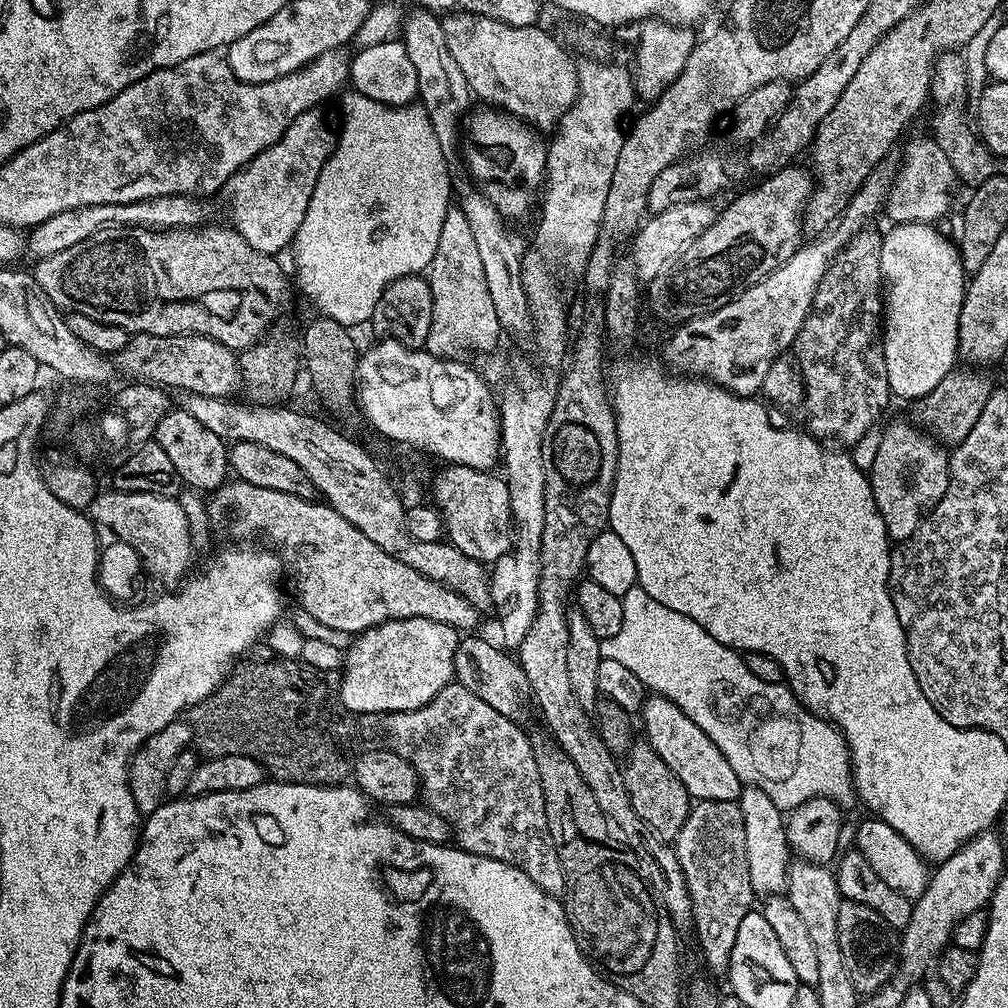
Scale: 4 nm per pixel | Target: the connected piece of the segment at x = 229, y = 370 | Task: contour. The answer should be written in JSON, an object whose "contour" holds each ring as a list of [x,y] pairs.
{"contour":[[[136,334],[128,341],[122,351],[115,353],[114,363],[117,373],[124,372],[136,382],[147,382],[155,386],[165,386],[167,389],[181,388],[181,393],[197,392],[203,396],[231,397],[231,392],[241,391],[242,377],[240,375],[240,361],[233,349],[222,342],[211,340],[209,336],[151,336],[150,334]]]}

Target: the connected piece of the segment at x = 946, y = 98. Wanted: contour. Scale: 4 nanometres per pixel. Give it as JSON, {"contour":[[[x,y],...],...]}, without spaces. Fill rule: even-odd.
{"contour":[[[949,50],[949,51],[944,51],[942,52],[935,60],[933,63],[933,71],[932,71],[932,80],[930,82],[930,91],[929,91],[929,97],[932,98],[934,102],[934,118],[932,120],[932,132],[930,132],[932,139],[935,141],[936,145],[939,147],[940,150],[945,154],[946,158],[950,159],[950,164],[954,168],[956,172],[956,177],[957,179],[962,183],[968,185],[969,189],[975,189],[978,185],[983,184],[988,178],[990,178],[992,175],[996,174],[998,172],[997,166],[994,166],[994,163],[996,163],[996,158],[994,155],[992,155],[992,152],[989,151],[989,149],[985,146],[984,142],[982,139],[980,139],[979,135],[975,132],[972,131],[971,125],[967,124],[967,122],[962,119],[962,116],[966,110],[966,104],[970,102],[970,96],[968,100],[968,82],[966,80],[966,68],[964,66],[964,62],[961,58],[960,55],[956,54],[958,53],[957,51],[954,50]]]}

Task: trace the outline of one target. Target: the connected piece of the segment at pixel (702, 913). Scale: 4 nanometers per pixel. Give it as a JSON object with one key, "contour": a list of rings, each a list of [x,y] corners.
{"contour":[[[697,800],[688,809],[688,817],[680,831],[675,833],[674,847],[677,860],[692,899],[691,927],[696,928],[696,940],[704,951],[704,960],[712,968],[727,969],[734,950],[734,938],[738,938],[738,926],[742,918],[753,911],[754,893],[750,886],[750,866],[746,866],[746,826],[742,826],[742,810],[737,801]]]}

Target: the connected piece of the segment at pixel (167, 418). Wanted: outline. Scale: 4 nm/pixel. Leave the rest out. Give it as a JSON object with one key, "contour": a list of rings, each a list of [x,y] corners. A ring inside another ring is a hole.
{"contour":[[[183,406],[173,407],[162,418],[162,422],[158,422],[154,443],[166,450],[174,470],[178,470],[181,481],[189,489],[208,494],[229,479],[229,445],[222,438],[218,438],[218,434],[206,430],[206,426],[202,426],[202,422],[198,422],[198,418],[194,418],[194,414],[187,412]]]}

